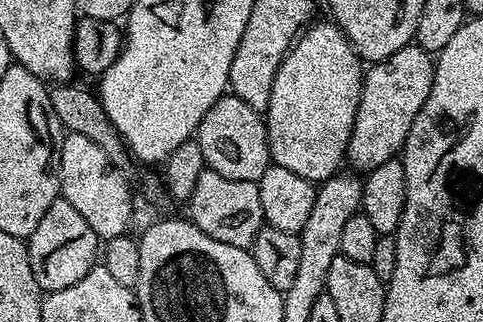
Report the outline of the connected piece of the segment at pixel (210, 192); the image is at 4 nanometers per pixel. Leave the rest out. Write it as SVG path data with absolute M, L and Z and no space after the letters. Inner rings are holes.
M209 169L200 173L196 180L196 189L188 200L189 218L208 237L224 241L228 245L249 248L256 233L264 226L264 209L260 205L260 189L255 181L229 179Z

